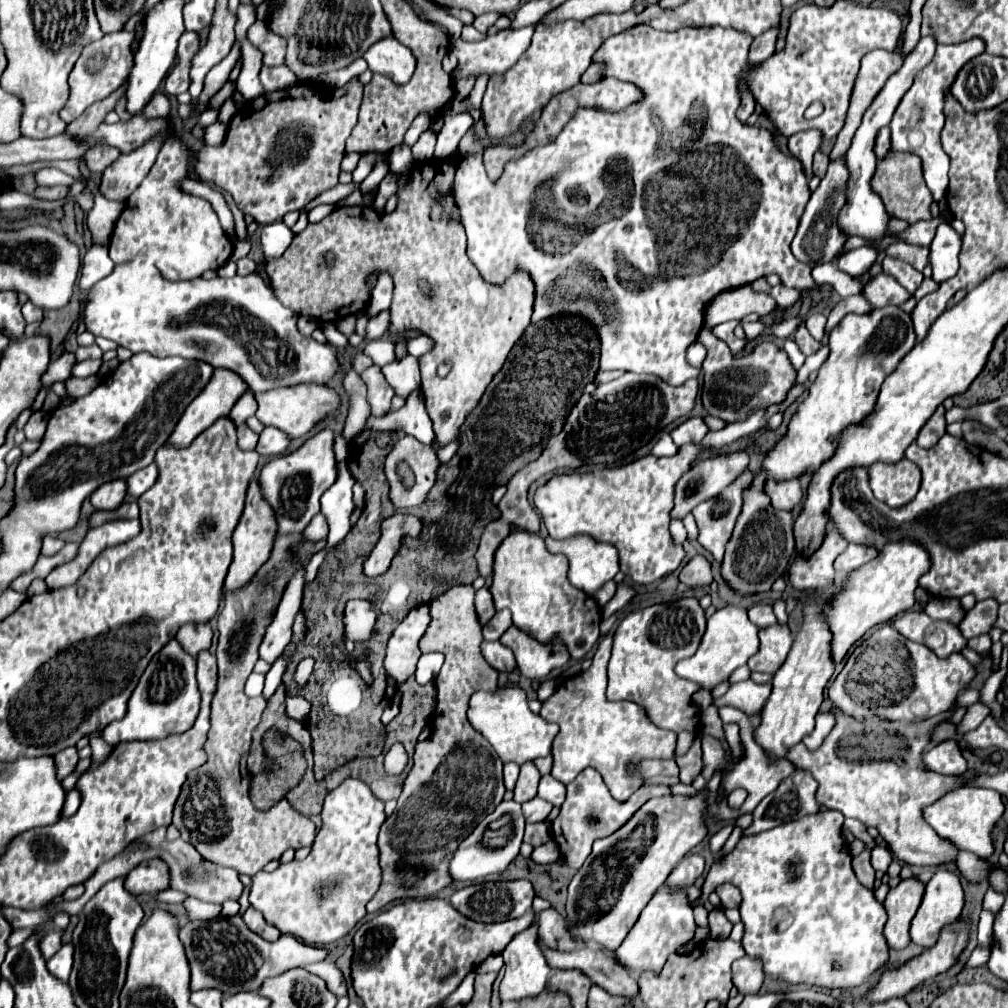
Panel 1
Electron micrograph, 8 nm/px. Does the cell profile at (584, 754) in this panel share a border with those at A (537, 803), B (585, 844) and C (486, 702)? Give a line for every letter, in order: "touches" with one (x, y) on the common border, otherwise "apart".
A: apart
B: touches (605, 783)
C: touches (555, 734)

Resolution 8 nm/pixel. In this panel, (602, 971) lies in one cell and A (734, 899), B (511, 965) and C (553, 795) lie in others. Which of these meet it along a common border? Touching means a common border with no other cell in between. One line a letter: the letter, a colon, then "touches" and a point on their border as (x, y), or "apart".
A: apart
B: touches (545, 957)
C: apart

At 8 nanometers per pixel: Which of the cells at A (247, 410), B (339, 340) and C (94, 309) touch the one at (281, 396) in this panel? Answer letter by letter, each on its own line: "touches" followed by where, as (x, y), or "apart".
A: touches (256, 403)
B: apart
C: touches (290, 385)

